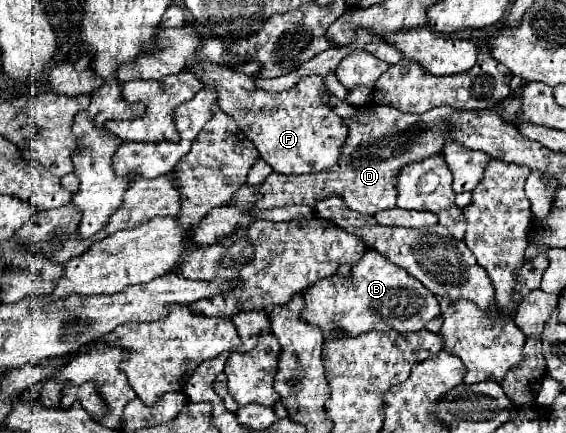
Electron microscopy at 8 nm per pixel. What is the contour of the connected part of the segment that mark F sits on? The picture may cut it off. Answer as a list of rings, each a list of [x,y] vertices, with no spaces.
[[[202,61],[192,69],[202,81],[204,85],[214,85],[214,89],[218,91],[218,105],[224,113],[228,113],[240,127],[240,131],[256,145],[260,157],[276,171],[276,173],[286,173],[286,175],[302,175],[302,173],[320,173],[326,171],[334,165],[340,163],[340,155],[342,155],[342,147],[348,139],[348,125],[344,123],[344,119],[334,111],[334,107],[330,107],[324,99],[332,97],[326,89],[326,83],[322,77],[312,75],[312,77],[302,77],[292,89],[282,91],[282,93],[268,93],[260,87],[256,87],[254,79],[234,71],[232,67],[224,67],[218,63],[210,63],[210,61]]]

